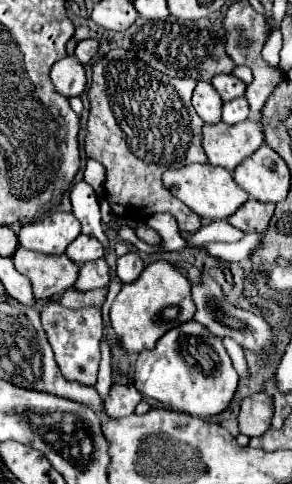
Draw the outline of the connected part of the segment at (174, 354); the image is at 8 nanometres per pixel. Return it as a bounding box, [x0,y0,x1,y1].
[134,321,238,417]

